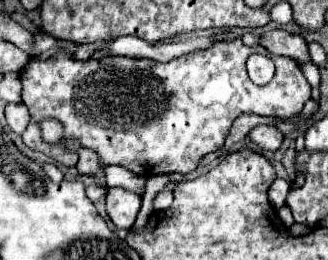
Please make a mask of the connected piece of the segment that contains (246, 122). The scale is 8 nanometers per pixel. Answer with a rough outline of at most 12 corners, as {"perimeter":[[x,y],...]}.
{"perimeter":[[240,115],[226,137],[224,149],[242,141],[256,125],[276,123],[272,117]]}

